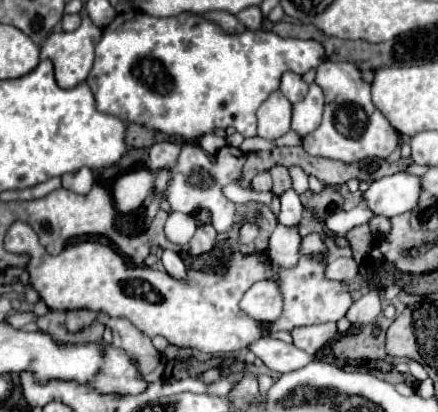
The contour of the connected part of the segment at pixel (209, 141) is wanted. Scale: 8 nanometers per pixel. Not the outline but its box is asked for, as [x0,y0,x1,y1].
[199,134,227,154]

